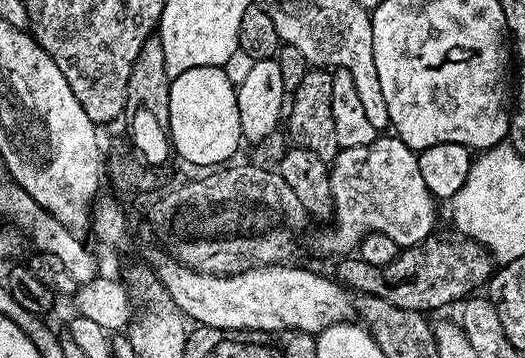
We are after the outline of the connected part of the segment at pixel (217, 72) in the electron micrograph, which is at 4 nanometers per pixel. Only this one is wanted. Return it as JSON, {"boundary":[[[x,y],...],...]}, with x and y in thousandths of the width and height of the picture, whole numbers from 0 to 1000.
{"boundary":[[[415,182],[362,187],[362,198],[347,198],[347,209],[328,218],[320,302],[320,380],[328,388],[328,411],[337,441],[345,439],[366,461],[396,461],[389,466],[419,466],[448,441],[442,436],[455,422],[457,405],[461,408],[461,385],[450,237],[434,218],[434,198],[432,190]]]}

